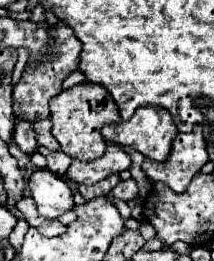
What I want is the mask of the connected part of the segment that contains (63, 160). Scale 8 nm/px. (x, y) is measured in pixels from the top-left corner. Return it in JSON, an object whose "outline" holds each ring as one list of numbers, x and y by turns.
{"outline":[[40,147,38,151,48,159,48,169,52,173,58,173,58,175,64,175,66,173,66,169,68,169,68,165,72,161,68,155,64,155,62,151,48,151,44,147]]}

